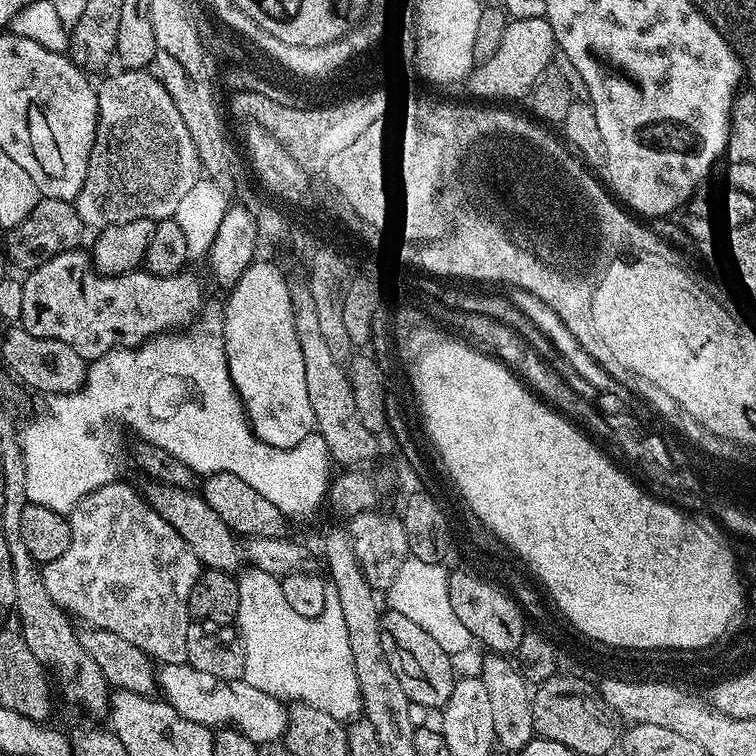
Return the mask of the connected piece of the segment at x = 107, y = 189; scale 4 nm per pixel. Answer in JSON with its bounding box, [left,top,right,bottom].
[74,70,202,230]

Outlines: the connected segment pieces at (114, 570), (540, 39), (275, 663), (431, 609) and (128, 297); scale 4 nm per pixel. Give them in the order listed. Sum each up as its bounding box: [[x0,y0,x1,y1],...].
[[42,482,202,664],[466,17,557,102],[235,567,361,722],[384,557,474,658],[19,251,204,362]]

